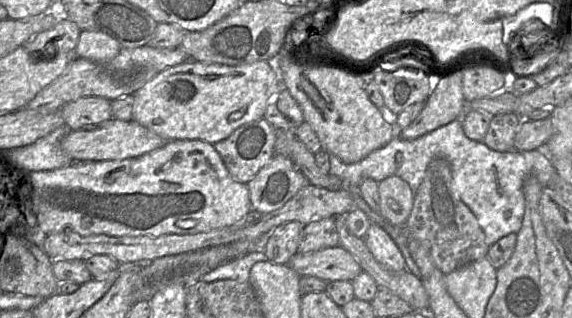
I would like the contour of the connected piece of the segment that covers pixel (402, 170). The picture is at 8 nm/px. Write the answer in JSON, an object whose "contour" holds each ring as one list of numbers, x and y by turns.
{"contour":[[461,119,453,120,413,140,403,139,396,134,384,147,371,152,357,163,346,164,337,156,329,154,329,174,337,177,343,183,343,187,348,188,357,188,367,178,379,183,388,177,397,176,406,181,413,193,415,193,424,179,428,164,434,158,444,158,448,161,452,175,452,191,475,215,486,236,488,246,492,246,499,239,510,233,517,234,521,229,525,212,523,183,526,177,528,175,534,175,543,188,548,185,552,177,556,174,551,158,546,152,545,145,537,150,531,151,517,151,513,149,507,152,495,151,487,147,483,142,473,141,467,138,462,128]]}

